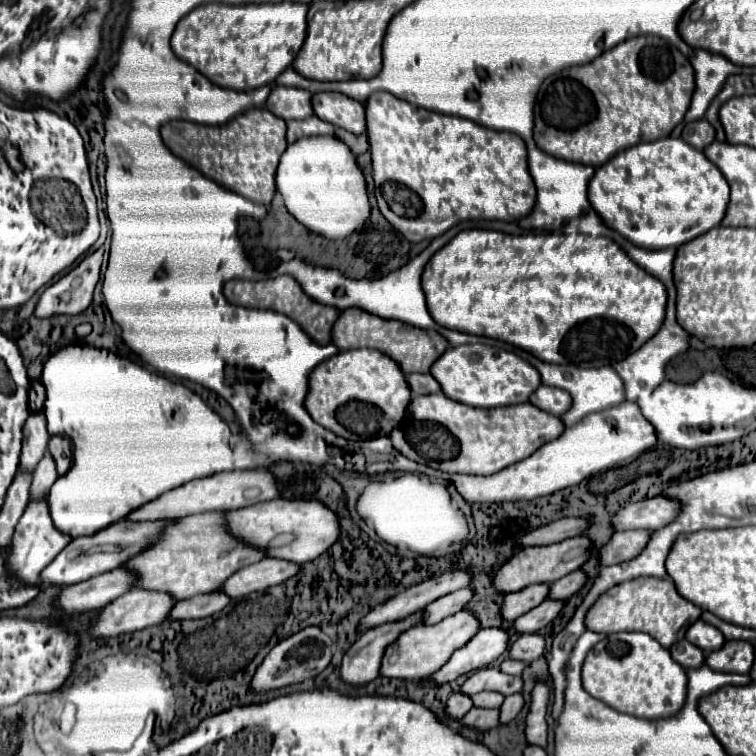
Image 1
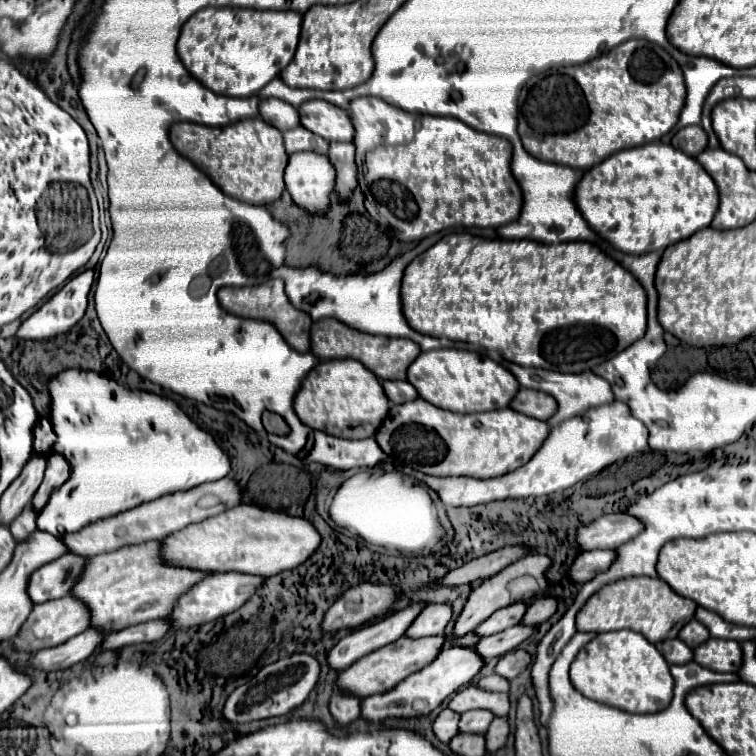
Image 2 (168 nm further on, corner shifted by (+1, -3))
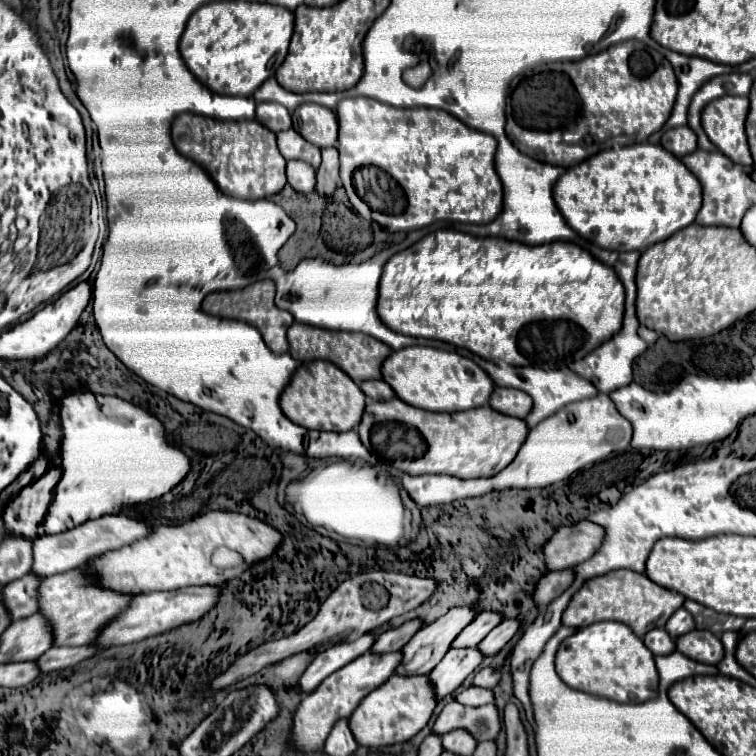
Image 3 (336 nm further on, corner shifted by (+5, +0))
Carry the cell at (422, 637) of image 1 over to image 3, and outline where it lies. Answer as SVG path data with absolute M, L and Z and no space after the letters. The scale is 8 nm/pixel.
M367 651L365 655L357 657L349 665L345 665L343 669L329 675L317 689L313 689L311 693L305 693L301 699L301 705L295 713L295 719L293 719L293 743L309 753L323 749L323 743L325 743L333 723L339 717L349 717L351 711L361 703L361 699L365 695L369 695L373 689L377 689L397 671L397 667L401 665L401 659L403 659L401 651L391 651L391 653Z

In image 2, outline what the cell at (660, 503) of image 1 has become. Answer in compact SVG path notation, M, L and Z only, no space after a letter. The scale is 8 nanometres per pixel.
M605 514L591 524L577 528L577 550L615 550L617 546L635 538L637 532L641 532L641 524L637 522L637 518L627 514Z

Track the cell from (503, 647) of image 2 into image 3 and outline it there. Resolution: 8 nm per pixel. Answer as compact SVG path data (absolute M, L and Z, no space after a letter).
M465 647L465 649L451 649L443 661L429 673L433 685L437 687L437 701L455 691L467 675L471 675L481 663L485 655L481 655L479 647Z

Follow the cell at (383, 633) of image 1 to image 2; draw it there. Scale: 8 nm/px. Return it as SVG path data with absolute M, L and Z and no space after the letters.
M333 692L331 702L329 702L329 712L335 720L335 726L345 728L349 726L361 712L361 700L353 698L353 696L345 696L341 692Z

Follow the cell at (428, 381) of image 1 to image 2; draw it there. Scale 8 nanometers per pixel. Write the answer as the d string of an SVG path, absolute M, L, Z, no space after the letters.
M387 380L387 382L381 382L383 384L383 392L387 394L387 398L393 402L393 404L401 404L401 402L409 402L409 400L415 400L417 394L413 390L413 386L407 382L407 380Z

